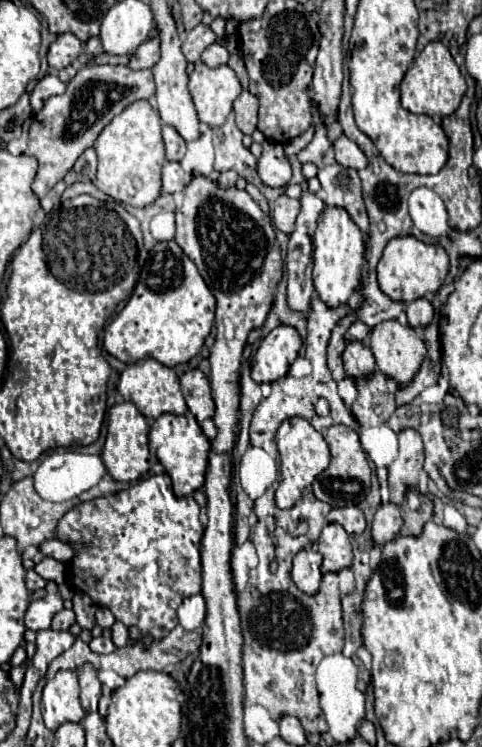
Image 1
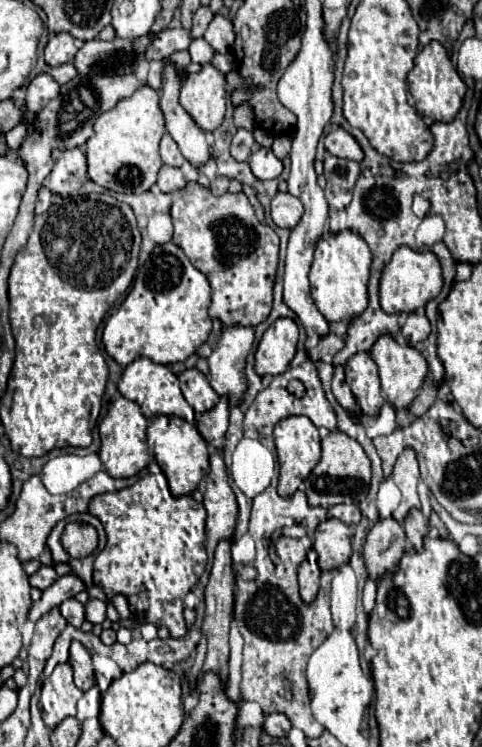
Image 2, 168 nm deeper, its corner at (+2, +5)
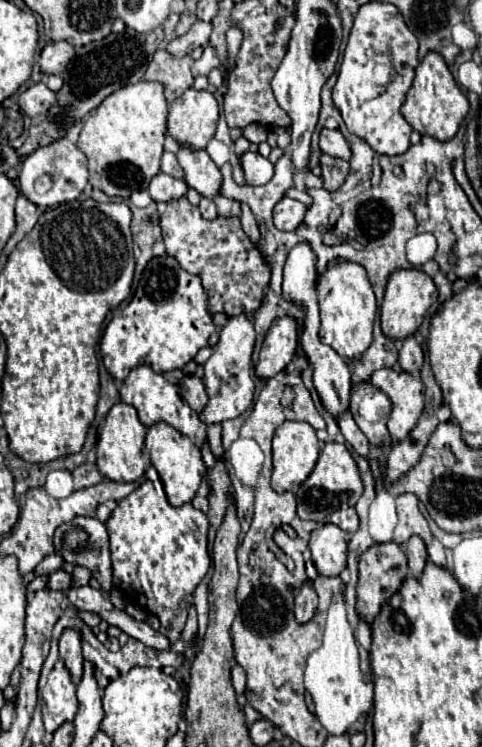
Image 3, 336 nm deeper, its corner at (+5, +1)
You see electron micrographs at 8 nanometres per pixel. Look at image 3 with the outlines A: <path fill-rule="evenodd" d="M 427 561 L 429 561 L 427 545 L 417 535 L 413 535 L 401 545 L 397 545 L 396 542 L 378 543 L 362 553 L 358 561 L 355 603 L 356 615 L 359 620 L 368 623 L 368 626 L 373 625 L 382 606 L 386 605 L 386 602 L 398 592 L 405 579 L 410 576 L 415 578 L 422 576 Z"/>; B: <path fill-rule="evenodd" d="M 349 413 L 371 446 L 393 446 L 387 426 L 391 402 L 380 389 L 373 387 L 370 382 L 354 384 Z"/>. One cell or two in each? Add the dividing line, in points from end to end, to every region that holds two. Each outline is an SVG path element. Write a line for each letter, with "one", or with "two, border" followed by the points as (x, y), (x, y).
A: two, border (401, 545), (400, 548), (405, 555), (407, 567), (411, 575)
B: one

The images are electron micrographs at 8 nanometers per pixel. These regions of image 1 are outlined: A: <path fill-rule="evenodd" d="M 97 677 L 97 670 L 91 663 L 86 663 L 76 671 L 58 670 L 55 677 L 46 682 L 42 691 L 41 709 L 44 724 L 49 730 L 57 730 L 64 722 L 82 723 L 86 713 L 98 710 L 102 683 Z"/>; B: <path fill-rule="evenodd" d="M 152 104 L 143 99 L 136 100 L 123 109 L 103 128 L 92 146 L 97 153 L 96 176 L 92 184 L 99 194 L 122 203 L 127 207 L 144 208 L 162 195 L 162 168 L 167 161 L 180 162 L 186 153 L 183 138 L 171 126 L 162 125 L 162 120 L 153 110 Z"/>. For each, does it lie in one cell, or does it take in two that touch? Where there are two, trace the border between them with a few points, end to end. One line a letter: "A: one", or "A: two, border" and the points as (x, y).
A: two, border (76, 671), (80, 705), (86, 712)
B: two, border (162, 125), (161, 136), (164, 156), (167, 160)

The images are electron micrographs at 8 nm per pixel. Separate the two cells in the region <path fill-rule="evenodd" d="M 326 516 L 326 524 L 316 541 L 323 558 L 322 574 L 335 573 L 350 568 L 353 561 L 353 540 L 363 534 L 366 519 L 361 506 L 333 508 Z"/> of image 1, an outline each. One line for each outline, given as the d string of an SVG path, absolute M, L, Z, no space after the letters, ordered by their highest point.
M344 506L330 511L326 516L328 523L341 524L352 540L366 529L366 519L361 506Z
M338 523L326 524L316 541L317 549L323 558L322 574L335 573L350 568L353 561L353 540Z

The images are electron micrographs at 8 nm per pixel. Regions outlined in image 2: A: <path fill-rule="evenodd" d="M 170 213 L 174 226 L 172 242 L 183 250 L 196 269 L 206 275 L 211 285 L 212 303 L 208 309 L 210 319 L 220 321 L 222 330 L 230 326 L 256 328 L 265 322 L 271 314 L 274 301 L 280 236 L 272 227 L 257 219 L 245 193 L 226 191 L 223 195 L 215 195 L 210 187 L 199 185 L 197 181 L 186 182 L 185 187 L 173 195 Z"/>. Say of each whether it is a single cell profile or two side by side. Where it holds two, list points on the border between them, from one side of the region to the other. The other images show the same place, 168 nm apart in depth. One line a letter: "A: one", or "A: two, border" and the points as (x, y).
A: one

